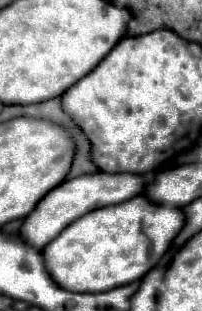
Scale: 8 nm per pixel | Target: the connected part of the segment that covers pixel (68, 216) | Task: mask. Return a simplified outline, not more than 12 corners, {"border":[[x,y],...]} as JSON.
{"border":[[95,172],[49,190],[19,234],[43,250],[83,214],[137,196],[149,174]]}

